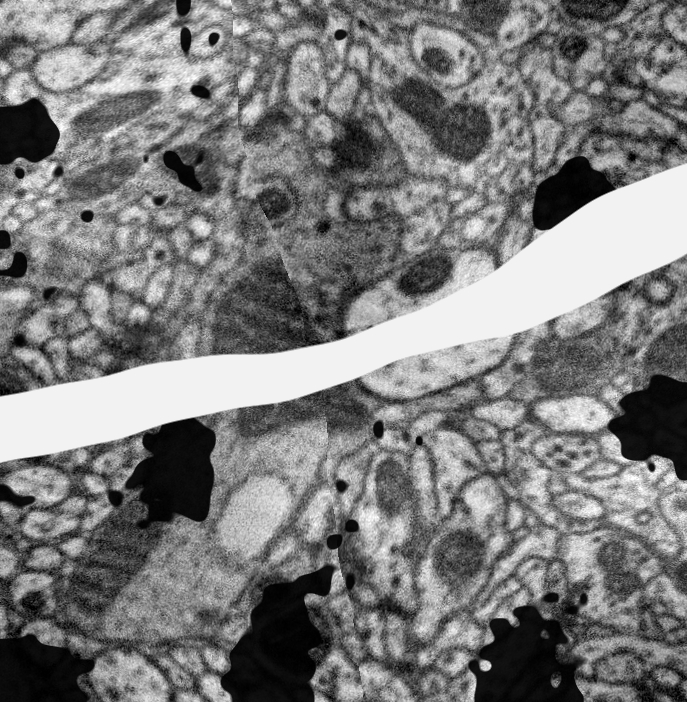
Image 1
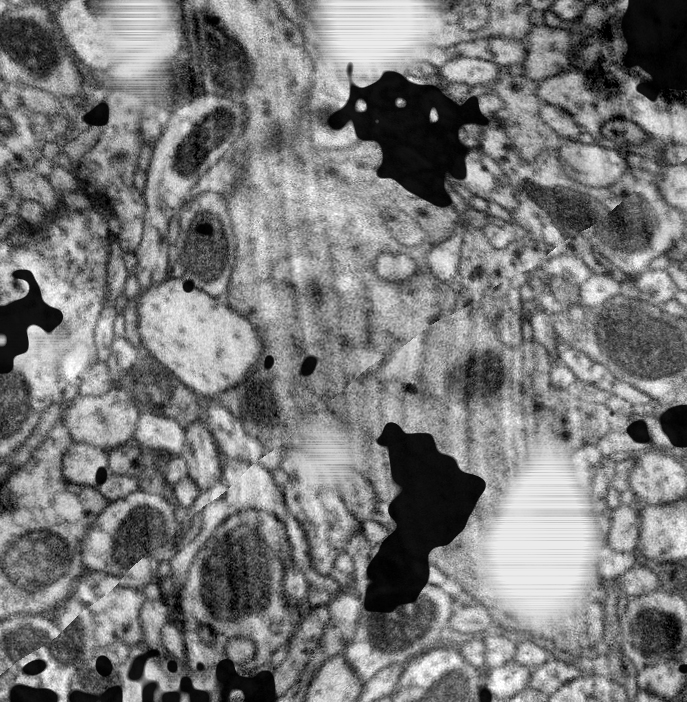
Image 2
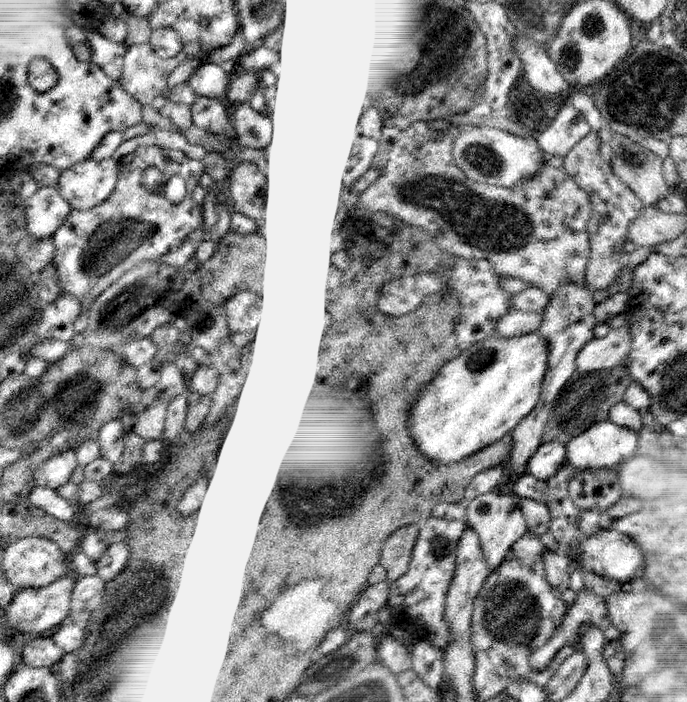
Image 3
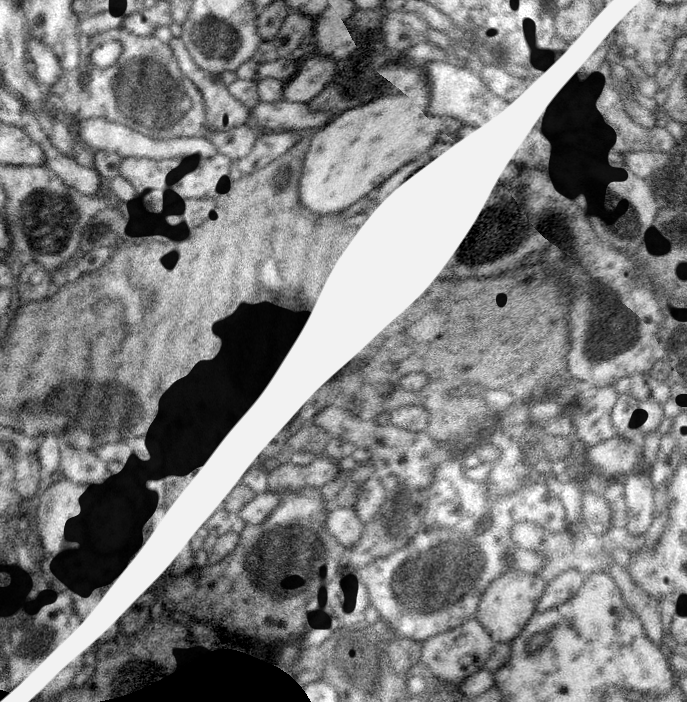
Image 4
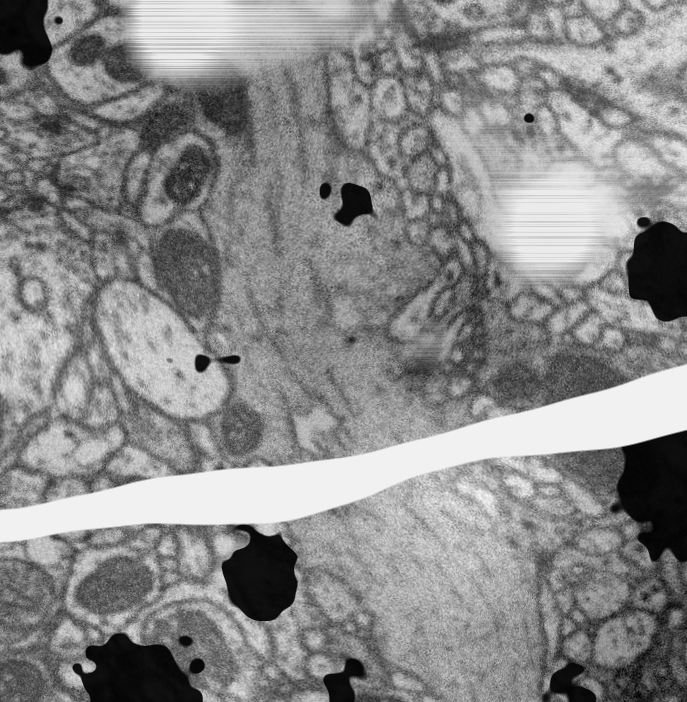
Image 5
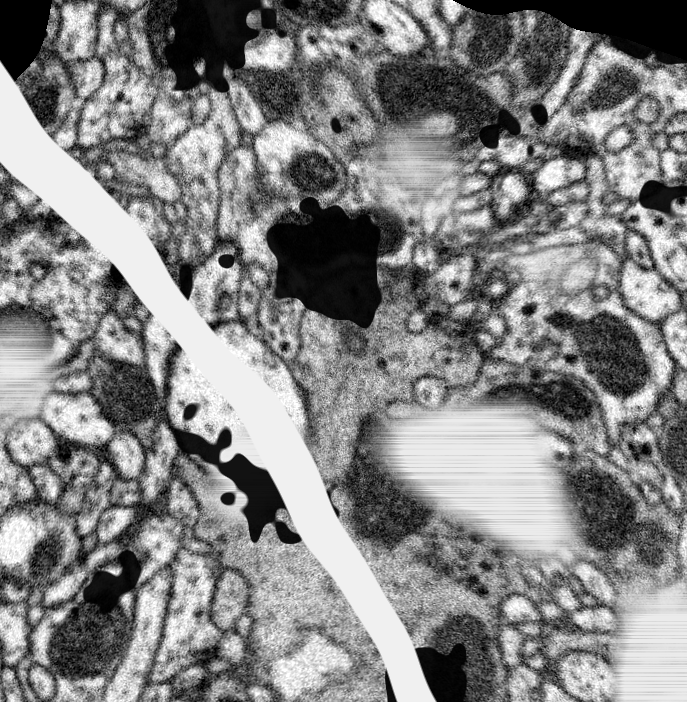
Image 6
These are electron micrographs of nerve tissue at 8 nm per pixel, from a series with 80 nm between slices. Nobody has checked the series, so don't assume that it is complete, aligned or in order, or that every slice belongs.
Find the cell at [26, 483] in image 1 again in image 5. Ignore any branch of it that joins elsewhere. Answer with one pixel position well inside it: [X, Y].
[600, 596]

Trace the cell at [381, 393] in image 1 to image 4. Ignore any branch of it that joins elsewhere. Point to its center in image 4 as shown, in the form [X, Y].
[353, 154]

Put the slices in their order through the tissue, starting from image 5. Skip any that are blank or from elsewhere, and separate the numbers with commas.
5, 2, 4, 6, 3, 1

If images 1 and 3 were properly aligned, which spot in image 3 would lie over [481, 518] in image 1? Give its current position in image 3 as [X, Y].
[531, 575]

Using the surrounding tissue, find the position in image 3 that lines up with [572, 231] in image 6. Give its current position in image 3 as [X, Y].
[171, 138]

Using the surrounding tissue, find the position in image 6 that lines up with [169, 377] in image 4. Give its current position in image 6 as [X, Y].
[428, 582]

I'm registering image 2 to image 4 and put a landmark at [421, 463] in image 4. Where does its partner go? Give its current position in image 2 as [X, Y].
[491, 250]

